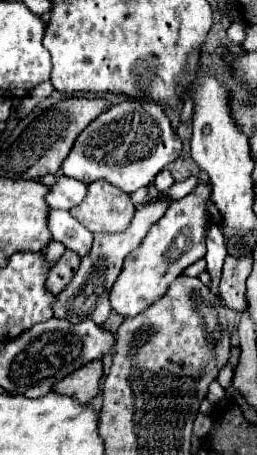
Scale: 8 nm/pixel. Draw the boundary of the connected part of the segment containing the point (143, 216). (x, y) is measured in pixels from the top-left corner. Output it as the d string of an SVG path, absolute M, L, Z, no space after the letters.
M155 199L155 201L149 201L141 207L135 209L133 213L133 219L131 219L131 225L121 231L121 233L105 233L105 235L95 235L93 239L93 247L91 251L81 259L81 267L77 271L77 275L71 279L69 287L59 293L59 299L57 299L57 311L55 311L55 317L63 317L63 319L69 319L71 323L79 323L81 319L93 319L97 325L103 325L111 313L111 305L109 305L109 291L113 287L113 283L117 281L119 277L119 271L123 267L123 259L135 249L141 245L141 241L145 239L147 231L151 229L151 225L155 225L163 213L167 211L169 207L169 199Z

